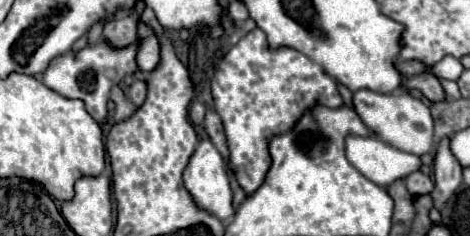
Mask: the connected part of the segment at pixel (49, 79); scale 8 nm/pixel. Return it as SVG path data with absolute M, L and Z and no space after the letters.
M103 37L95 45L85 45L83 49L69 51L65 55L53 57L49 67L43 73L43 83L61 93L63 97L71 99L83 99L85 101L85 111L101 123L107 117L107 101L109 101L109 91L113 85L121 83L125 75L135 75L139 71L137 67L137 51L139 51L141 39L137 39L131 45L125 47L113 47L109 41Z

